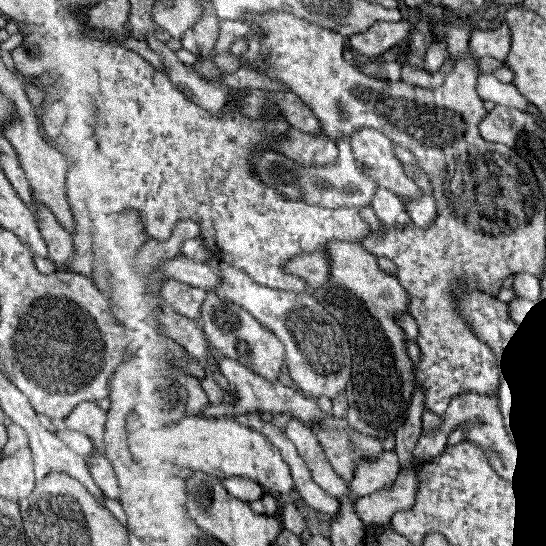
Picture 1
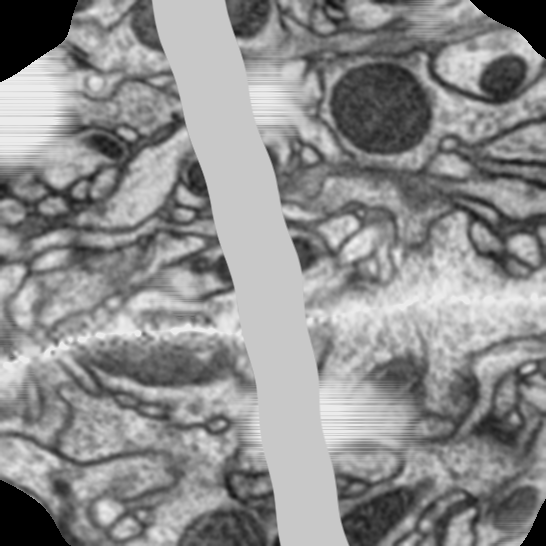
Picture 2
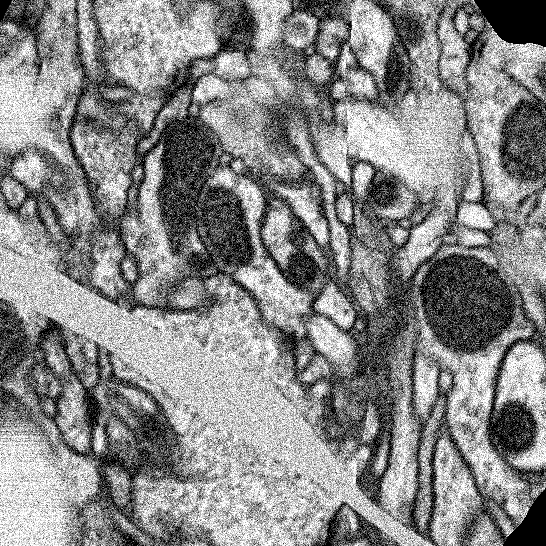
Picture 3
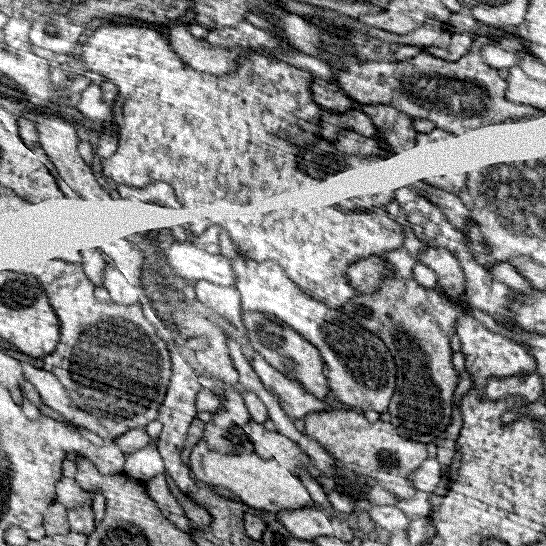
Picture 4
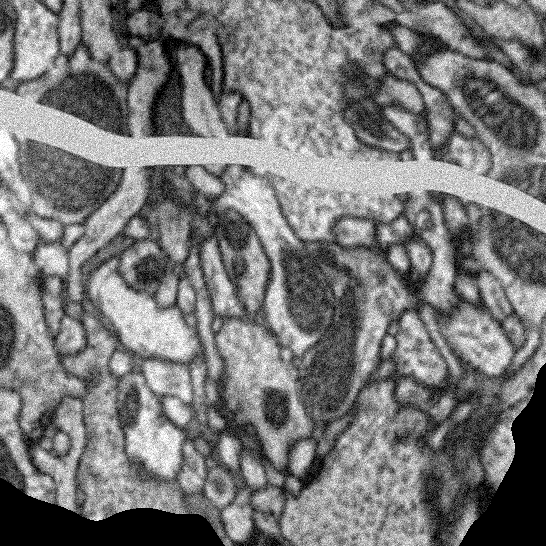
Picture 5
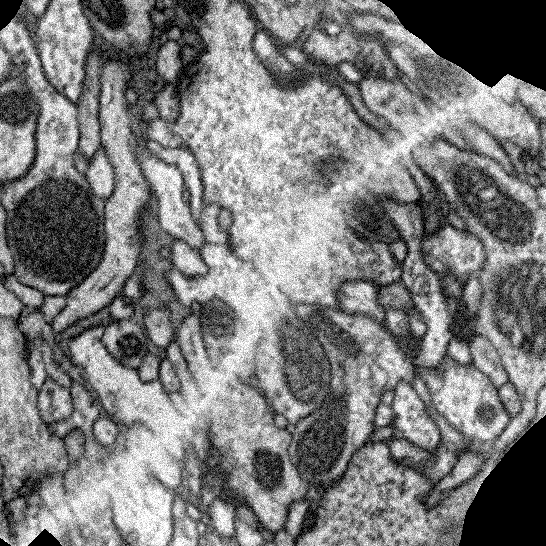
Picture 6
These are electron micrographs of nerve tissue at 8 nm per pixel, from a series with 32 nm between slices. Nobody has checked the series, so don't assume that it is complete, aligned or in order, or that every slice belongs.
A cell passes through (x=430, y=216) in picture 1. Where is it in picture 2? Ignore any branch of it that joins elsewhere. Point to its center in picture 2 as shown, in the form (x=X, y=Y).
(x=237, y=484)

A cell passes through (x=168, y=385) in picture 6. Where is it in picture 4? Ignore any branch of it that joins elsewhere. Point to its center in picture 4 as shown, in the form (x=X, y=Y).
(x=257, y=408)

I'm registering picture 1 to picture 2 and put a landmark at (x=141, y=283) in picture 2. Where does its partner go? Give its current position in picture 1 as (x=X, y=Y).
(x=298, y=393)

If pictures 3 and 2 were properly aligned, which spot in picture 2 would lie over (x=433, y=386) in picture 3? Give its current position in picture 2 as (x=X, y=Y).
(x=449, y=156)

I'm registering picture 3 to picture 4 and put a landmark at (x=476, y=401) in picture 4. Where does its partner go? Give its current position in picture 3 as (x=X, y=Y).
(x=136, y=126)

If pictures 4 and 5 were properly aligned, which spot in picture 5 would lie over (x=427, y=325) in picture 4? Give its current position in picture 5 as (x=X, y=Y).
(x=377, y=296)

